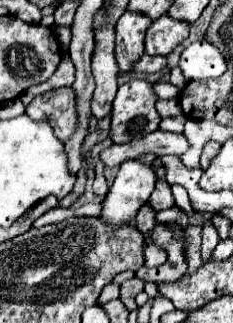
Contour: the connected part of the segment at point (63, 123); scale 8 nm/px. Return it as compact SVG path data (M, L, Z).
M59 88L35 96L33 102L25 106L25 114L31 116L31 120L49 122L55 136L61 142L65 142L75 132L75 124L77 124L75 94L71 88Z

